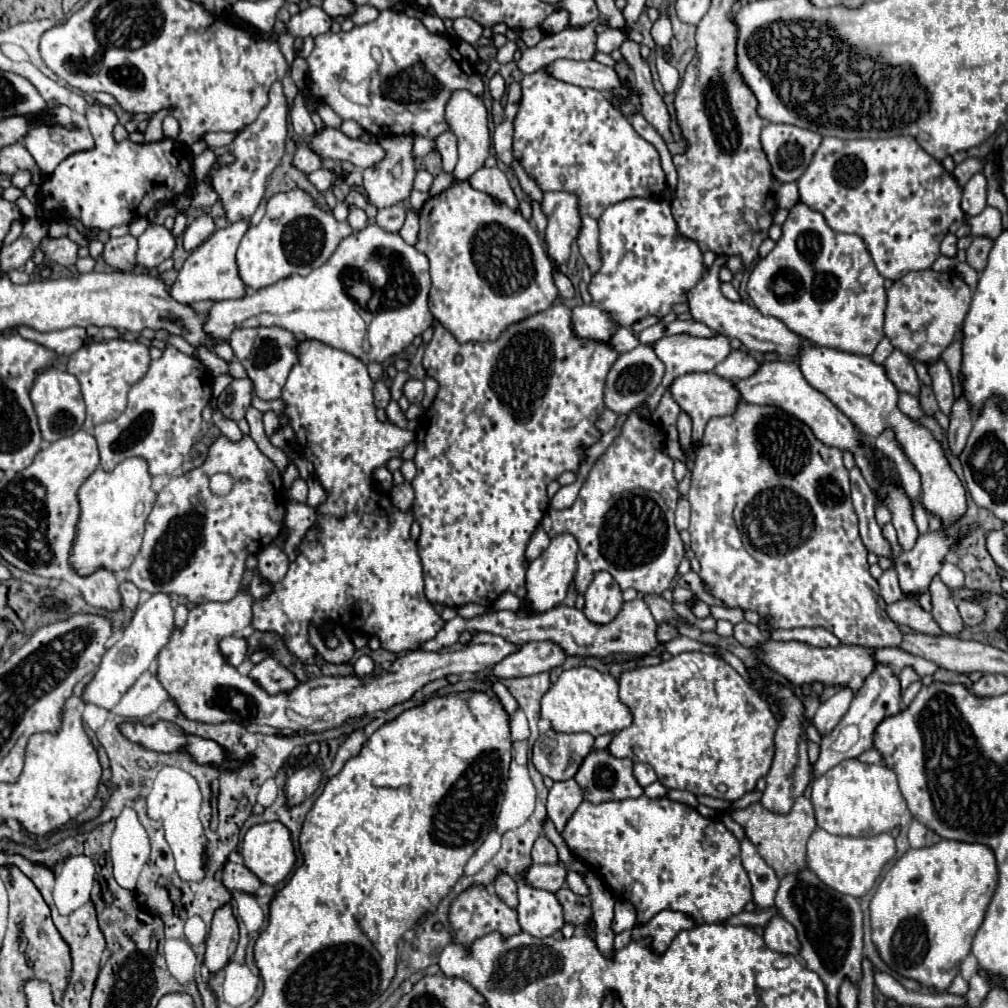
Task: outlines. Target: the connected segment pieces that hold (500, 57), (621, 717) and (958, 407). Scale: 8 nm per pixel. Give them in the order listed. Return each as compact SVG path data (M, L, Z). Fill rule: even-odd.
M508 41L504 47L500 47L498 49L498 55L496 55L496 61L498 63L510 63L510 61L514 61L514 51L516 51L518 47L516 47L516 43L514 41Z
M574 667L562 671L558 681L544 693L542 719L552 723L560 733L590 733L594 737L604 733L618 733L632 723L630 709L618 699L618 683L610 673L600 673L592 667Z
M960 397L954 407L952 407L952 415L950 415L950 429L948 429L948 445L950 445L950 453L952 455L960 455L960 451L964 449L964 443L968 439L968 433L972 429L972 415L970 415L970 405L964 397Z

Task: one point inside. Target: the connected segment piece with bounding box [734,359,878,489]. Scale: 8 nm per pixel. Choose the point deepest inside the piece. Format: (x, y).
(780, 383)

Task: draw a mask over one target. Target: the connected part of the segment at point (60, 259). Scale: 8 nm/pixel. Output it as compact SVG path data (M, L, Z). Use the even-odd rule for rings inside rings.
M46 235L40 241L40 249L42 249L42 253L44 253L44 257L48 261L56 261L56 263L60 263L60 265L64 265L67 268L70 265L74 265L74 261L78 259L78 255L76 255L78 253L78 245L74 241L70 241L68 237L54 239L54 237Z

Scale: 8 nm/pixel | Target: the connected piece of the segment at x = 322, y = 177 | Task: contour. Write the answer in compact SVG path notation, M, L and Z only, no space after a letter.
M318 169L307 177L318 191L326 191L332 185L332 169Z

